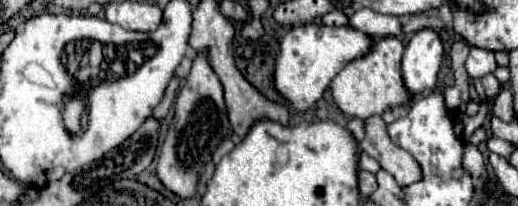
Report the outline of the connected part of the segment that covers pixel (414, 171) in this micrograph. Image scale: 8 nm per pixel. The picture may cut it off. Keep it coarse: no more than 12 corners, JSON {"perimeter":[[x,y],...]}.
{"perimeter":[[382,117],[366,119],[360,149],[408,187],[422,179],[418,161],[386,137]]}

